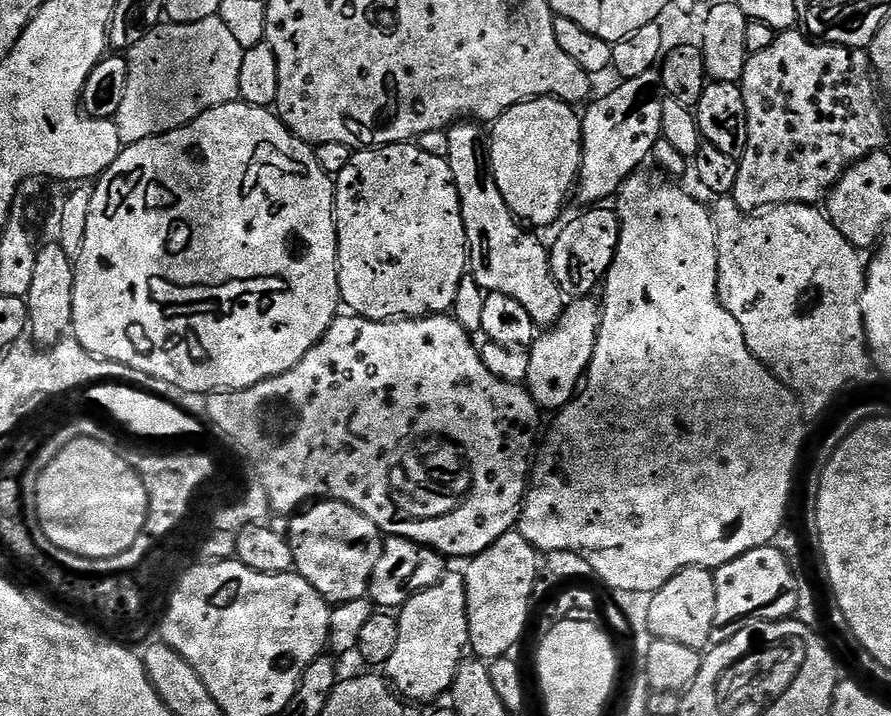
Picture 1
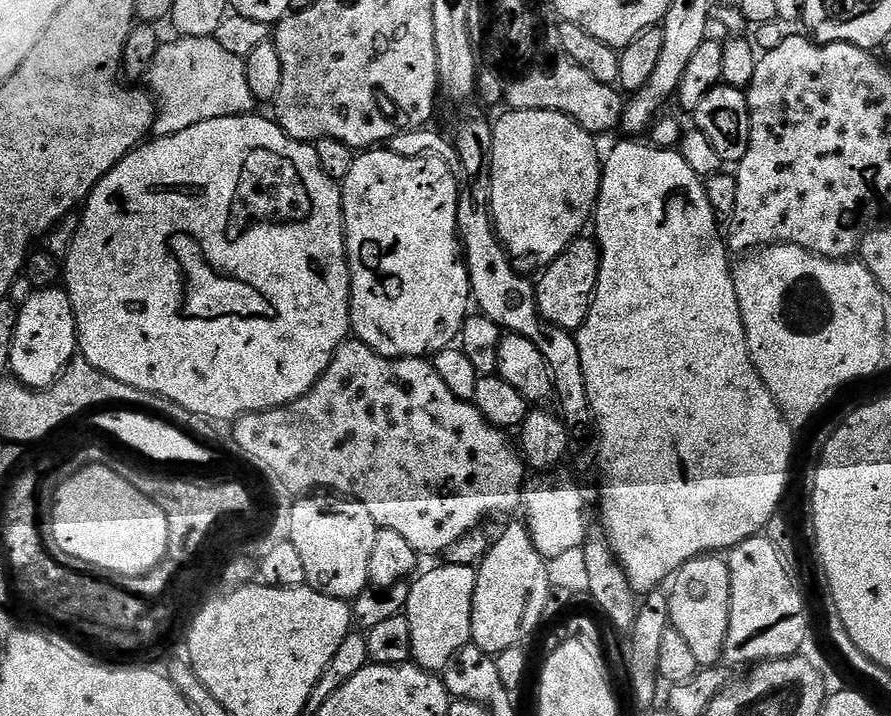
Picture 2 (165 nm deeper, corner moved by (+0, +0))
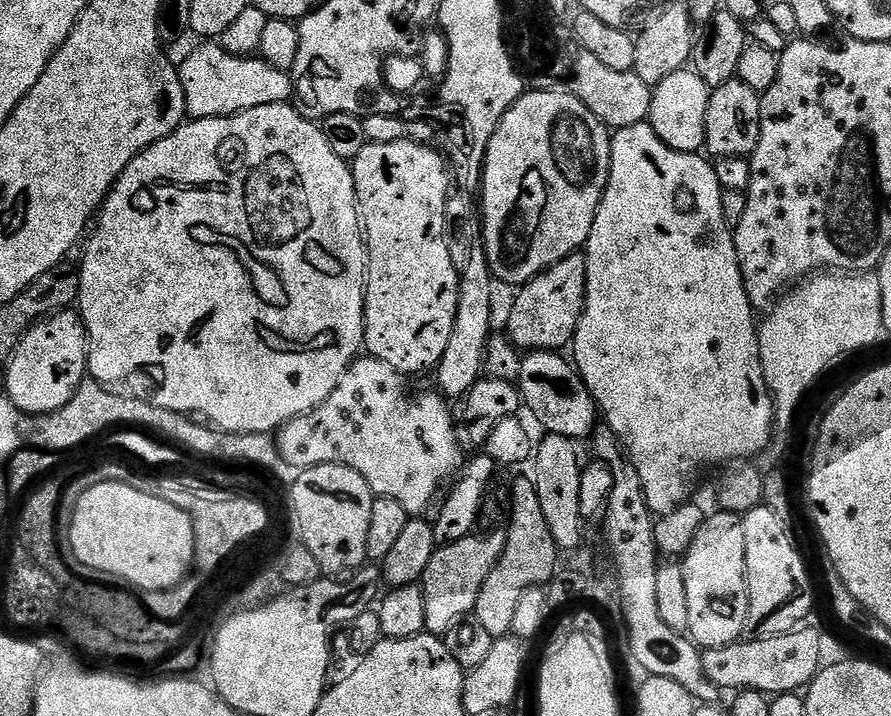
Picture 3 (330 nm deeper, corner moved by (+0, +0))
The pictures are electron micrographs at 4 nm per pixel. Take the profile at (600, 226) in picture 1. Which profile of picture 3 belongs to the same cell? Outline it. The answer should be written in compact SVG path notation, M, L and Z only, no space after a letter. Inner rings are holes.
M583 255L568 256L523 285L508 312L508 339L528 352L567 349L576 337L578 322L584 313L587 269L588 262Z

